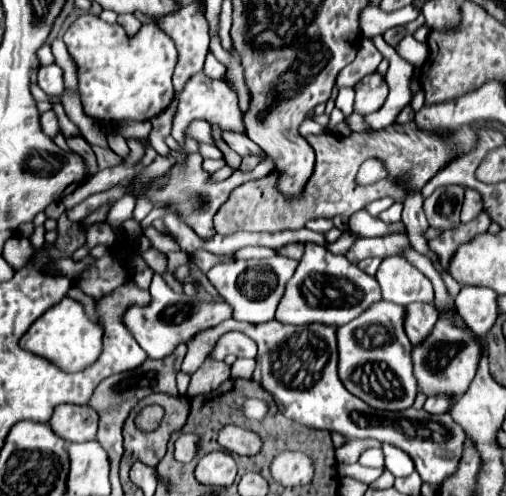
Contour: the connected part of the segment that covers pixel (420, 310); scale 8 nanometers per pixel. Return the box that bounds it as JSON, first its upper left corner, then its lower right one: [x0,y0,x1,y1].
[405,305,437,343]

